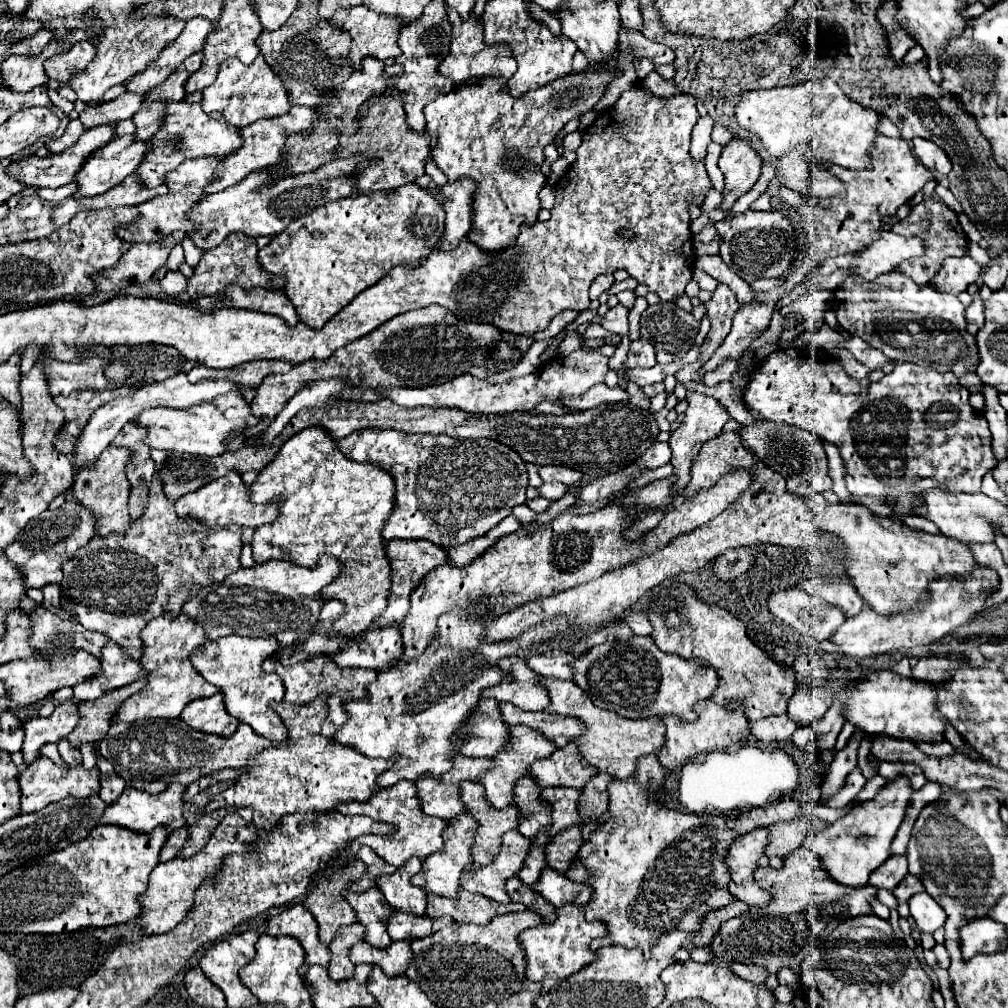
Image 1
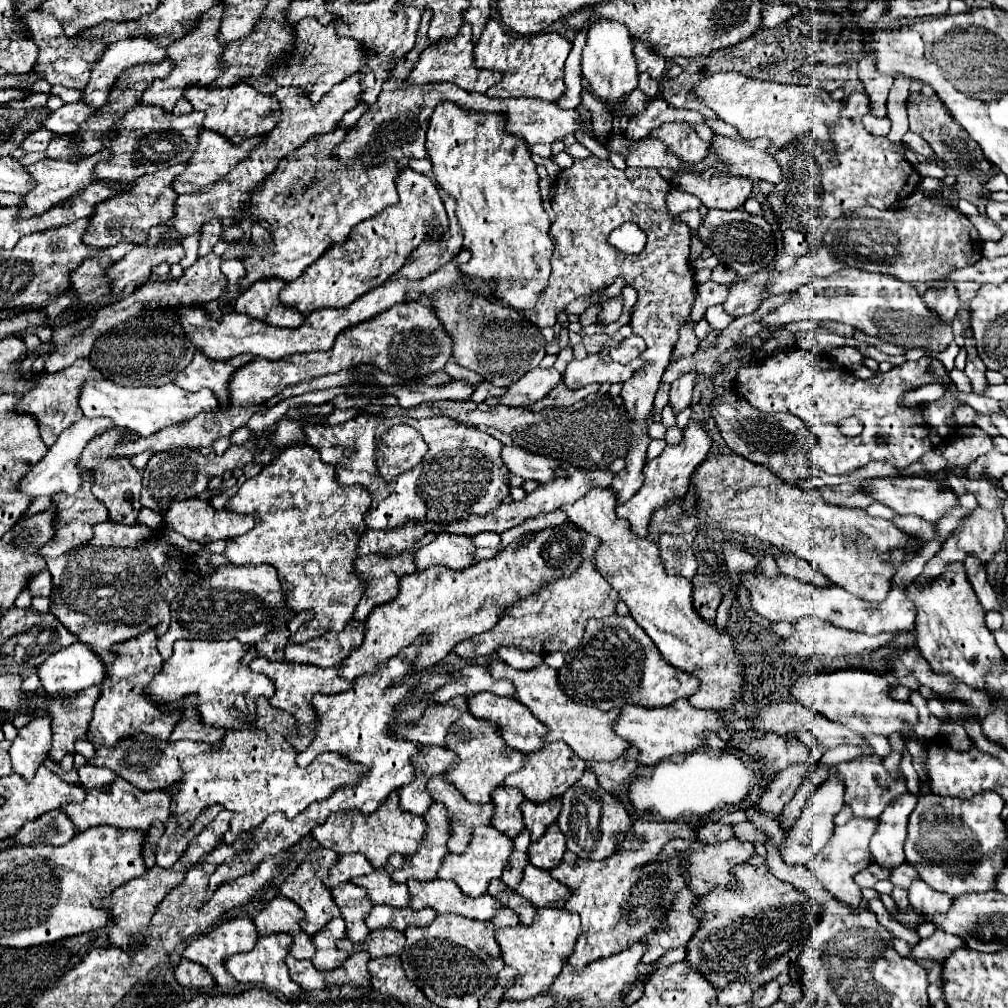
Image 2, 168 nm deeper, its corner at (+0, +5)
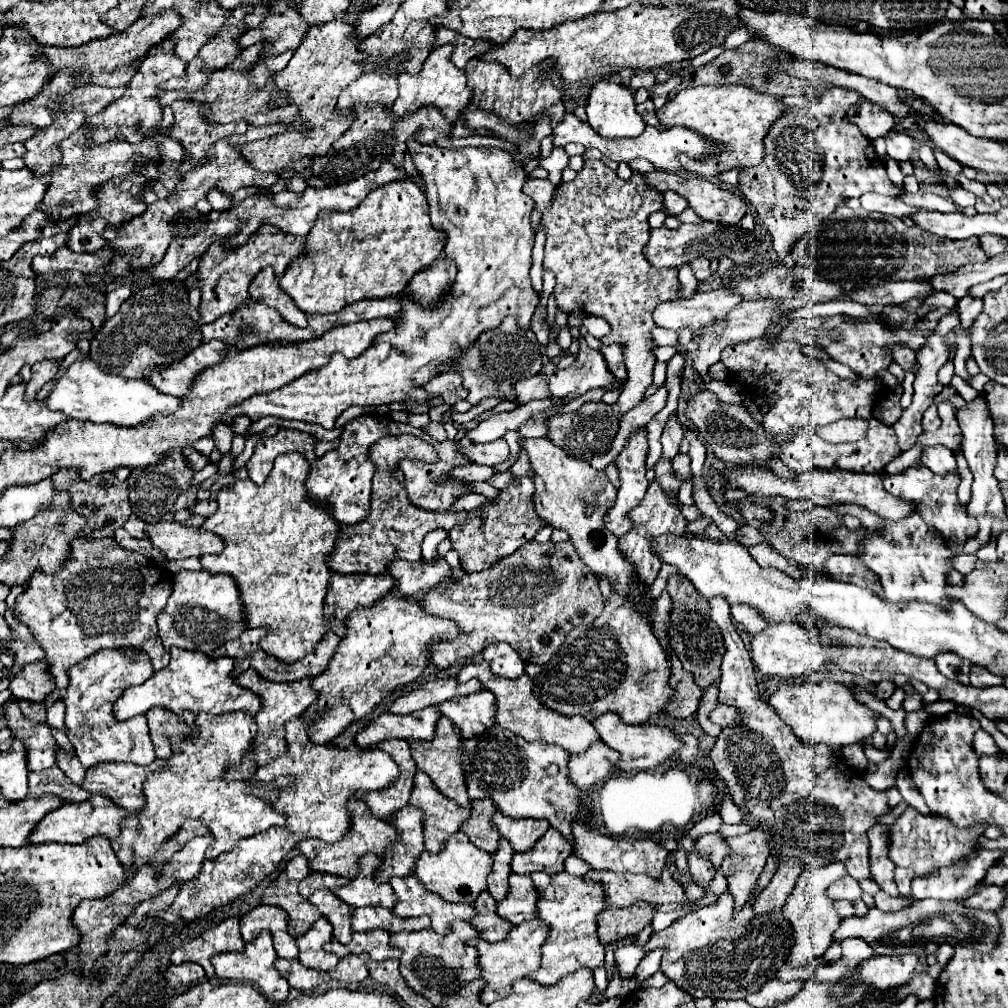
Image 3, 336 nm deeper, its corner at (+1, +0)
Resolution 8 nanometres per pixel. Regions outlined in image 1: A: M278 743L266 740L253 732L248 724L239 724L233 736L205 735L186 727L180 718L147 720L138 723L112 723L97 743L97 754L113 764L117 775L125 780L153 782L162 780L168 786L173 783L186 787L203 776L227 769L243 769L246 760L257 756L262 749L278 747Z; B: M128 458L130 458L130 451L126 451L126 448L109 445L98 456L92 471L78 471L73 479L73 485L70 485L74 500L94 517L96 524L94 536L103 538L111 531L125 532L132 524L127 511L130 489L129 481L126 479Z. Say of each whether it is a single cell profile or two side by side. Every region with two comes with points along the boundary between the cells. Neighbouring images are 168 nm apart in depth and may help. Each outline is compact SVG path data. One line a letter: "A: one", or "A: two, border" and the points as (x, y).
A: one
B: one

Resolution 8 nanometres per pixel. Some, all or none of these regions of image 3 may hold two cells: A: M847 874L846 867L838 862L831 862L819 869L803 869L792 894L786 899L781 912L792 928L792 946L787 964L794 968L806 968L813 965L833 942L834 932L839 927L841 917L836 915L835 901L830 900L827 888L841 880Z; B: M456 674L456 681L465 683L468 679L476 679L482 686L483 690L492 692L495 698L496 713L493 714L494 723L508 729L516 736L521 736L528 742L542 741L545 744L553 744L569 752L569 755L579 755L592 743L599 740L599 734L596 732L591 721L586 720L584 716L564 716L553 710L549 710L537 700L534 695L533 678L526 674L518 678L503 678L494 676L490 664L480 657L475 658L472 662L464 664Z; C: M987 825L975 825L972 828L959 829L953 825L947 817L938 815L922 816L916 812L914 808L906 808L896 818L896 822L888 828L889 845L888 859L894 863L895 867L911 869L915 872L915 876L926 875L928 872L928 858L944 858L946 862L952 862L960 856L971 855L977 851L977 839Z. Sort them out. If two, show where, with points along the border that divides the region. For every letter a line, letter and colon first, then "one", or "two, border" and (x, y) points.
A: one
B: one
C: one

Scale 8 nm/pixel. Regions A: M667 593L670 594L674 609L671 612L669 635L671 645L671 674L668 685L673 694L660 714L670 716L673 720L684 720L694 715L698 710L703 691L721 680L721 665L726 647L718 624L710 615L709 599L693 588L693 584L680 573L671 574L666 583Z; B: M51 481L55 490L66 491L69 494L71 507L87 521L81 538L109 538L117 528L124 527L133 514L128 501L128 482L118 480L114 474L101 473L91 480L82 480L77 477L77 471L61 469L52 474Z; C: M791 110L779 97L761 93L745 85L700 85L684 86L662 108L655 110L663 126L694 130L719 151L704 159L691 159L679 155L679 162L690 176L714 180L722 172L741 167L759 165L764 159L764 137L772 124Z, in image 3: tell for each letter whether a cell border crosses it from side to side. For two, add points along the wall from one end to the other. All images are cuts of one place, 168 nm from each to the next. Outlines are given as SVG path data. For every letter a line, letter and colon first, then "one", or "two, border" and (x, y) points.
A: two, border (672, 652), (687, 671), (702, 691)
B: one
C: one

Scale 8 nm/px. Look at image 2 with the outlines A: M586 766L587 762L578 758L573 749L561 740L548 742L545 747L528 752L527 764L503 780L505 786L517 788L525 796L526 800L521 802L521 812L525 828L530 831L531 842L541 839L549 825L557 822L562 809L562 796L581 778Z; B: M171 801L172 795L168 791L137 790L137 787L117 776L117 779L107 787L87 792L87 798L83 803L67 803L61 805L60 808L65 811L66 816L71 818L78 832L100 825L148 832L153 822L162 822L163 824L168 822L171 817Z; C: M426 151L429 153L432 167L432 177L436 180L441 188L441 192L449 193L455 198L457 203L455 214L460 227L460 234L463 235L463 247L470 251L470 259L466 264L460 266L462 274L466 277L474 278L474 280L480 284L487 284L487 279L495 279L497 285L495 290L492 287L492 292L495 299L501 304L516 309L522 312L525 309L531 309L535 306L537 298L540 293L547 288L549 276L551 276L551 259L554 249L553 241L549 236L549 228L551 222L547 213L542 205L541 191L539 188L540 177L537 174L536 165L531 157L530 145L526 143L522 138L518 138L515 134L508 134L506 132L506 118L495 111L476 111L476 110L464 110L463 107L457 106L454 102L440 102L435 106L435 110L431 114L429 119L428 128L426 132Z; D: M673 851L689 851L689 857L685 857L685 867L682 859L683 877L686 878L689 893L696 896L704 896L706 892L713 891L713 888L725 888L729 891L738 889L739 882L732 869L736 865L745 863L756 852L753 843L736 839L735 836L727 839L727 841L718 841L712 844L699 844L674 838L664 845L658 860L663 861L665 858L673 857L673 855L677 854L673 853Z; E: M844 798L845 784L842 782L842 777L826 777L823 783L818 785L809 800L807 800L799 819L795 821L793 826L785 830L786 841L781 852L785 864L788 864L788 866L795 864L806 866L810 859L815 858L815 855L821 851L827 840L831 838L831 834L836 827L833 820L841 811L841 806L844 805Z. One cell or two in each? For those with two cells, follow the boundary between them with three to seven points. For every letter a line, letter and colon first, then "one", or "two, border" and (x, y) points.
A: two, border (561, 796), (551, 797), (542, 802), (526, 800)
B: one
C: one
D: one
E: one

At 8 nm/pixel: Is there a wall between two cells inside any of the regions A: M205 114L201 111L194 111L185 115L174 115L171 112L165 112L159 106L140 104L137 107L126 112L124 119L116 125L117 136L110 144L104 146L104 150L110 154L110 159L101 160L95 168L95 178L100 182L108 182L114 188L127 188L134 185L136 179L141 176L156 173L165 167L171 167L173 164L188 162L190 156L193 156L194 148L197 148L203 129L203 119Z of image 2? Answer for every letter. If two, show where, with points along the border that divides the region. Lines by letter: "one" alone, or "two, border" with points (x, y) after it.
A: one

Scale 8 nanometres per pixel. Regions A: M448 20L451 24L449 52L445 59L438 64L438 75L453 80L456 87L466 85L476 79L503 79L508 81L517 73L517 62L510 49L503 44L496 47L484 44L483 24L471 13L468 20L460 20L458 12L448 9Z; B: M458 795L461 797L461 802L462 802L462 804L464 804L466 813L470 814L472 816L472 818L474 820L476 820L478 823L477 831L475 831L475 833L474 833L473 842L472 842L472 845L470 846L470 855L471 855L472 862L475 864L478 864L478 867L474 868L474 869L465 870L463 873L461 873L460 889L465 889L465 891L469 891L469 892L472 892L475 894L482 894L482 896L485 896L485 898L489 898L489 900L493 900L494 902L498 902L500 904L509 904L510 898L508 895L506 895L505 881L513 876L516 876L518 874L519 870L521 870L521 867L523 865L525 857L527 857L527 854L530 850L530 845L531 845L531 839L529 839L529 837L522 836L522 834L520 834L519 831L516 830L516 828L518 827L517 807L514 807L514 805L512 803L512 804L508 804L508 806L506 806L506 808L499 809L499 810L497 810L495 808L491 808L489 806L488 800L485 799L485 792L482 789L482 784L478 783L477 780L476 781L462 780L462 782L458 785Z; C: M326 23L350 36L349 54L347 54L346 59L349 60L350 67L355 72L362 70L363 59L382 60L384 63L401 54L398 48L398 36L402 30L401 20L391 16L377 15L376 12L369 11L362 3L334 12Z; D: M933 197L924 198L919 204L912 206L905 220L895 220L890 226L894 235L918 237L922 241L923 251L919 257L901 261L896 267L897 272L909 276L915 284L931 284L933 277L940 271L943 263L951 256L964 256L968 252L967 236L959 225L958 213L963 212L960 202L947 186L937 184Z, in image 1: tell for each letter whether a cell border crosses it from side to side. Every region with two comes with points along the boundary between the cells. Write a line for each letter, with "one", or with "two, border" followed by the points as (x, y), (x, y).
A: one
B: two, border (515, 830), (511, 829), (501, 837), (497, 853), (489, 863), (478, 865)
C: one
D: two, border (934, 196), (946, 205), (957, 214)

